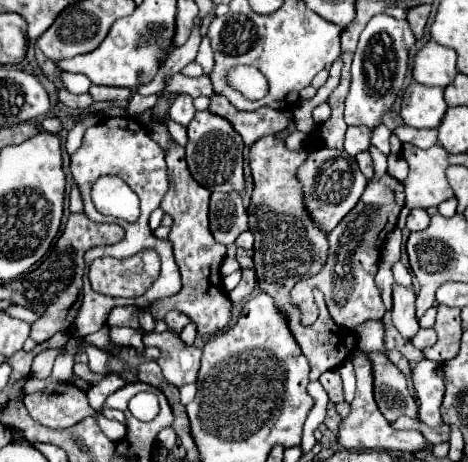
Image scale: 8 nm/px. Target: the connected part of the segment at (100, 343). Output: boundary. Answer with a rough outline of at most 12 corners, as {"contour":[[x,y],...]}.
{"contour":[[108,323],[85,336],[85,342],[100,349],[112,346]]}

